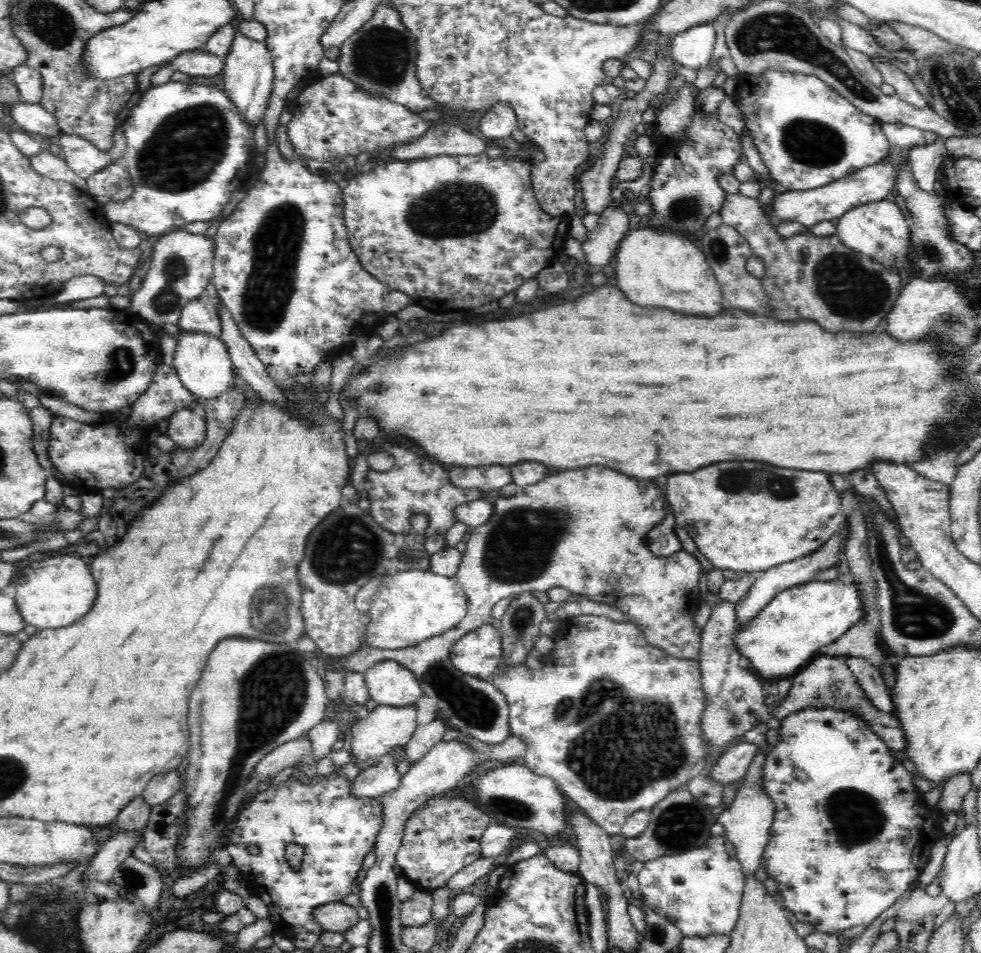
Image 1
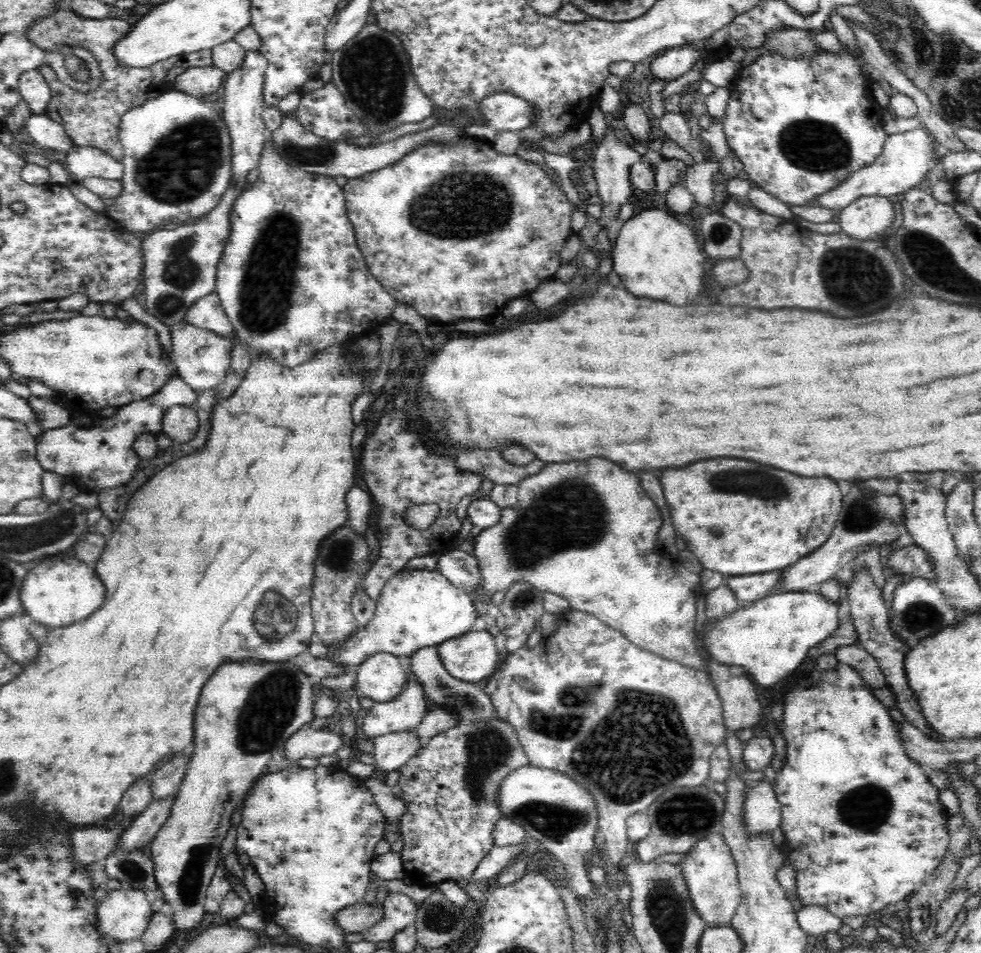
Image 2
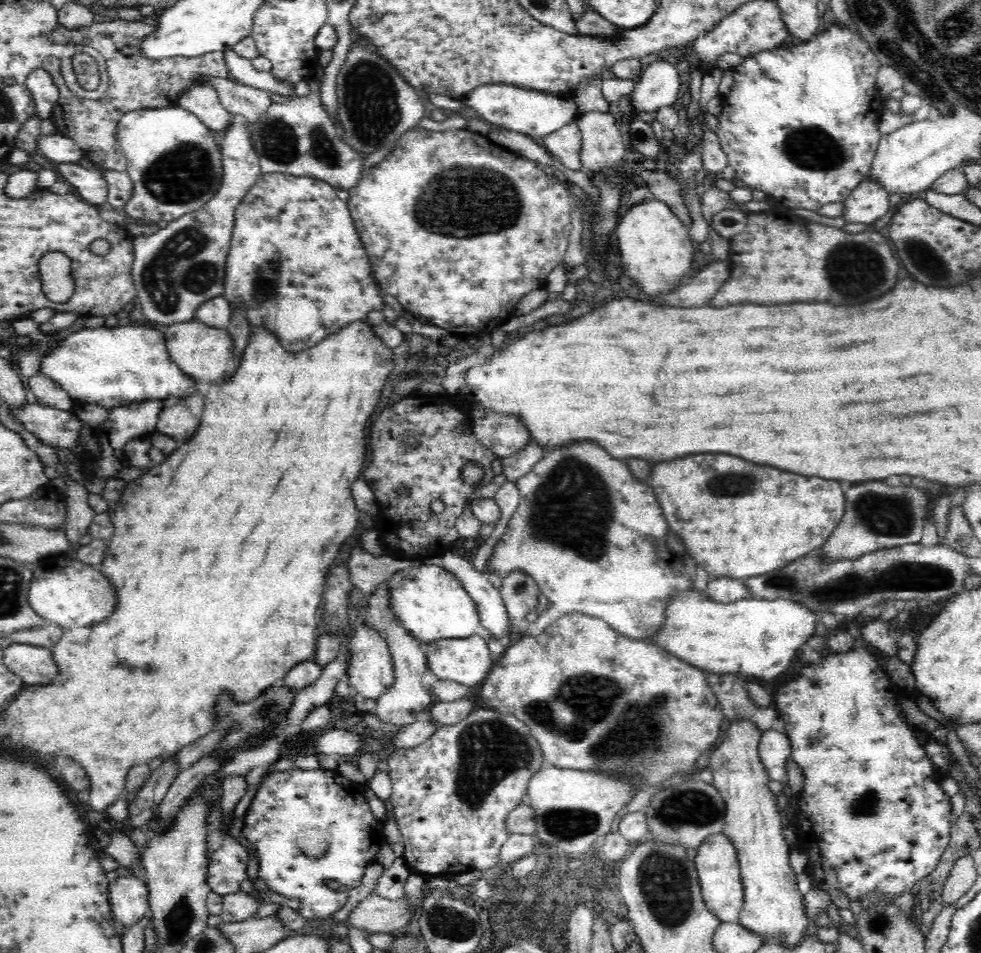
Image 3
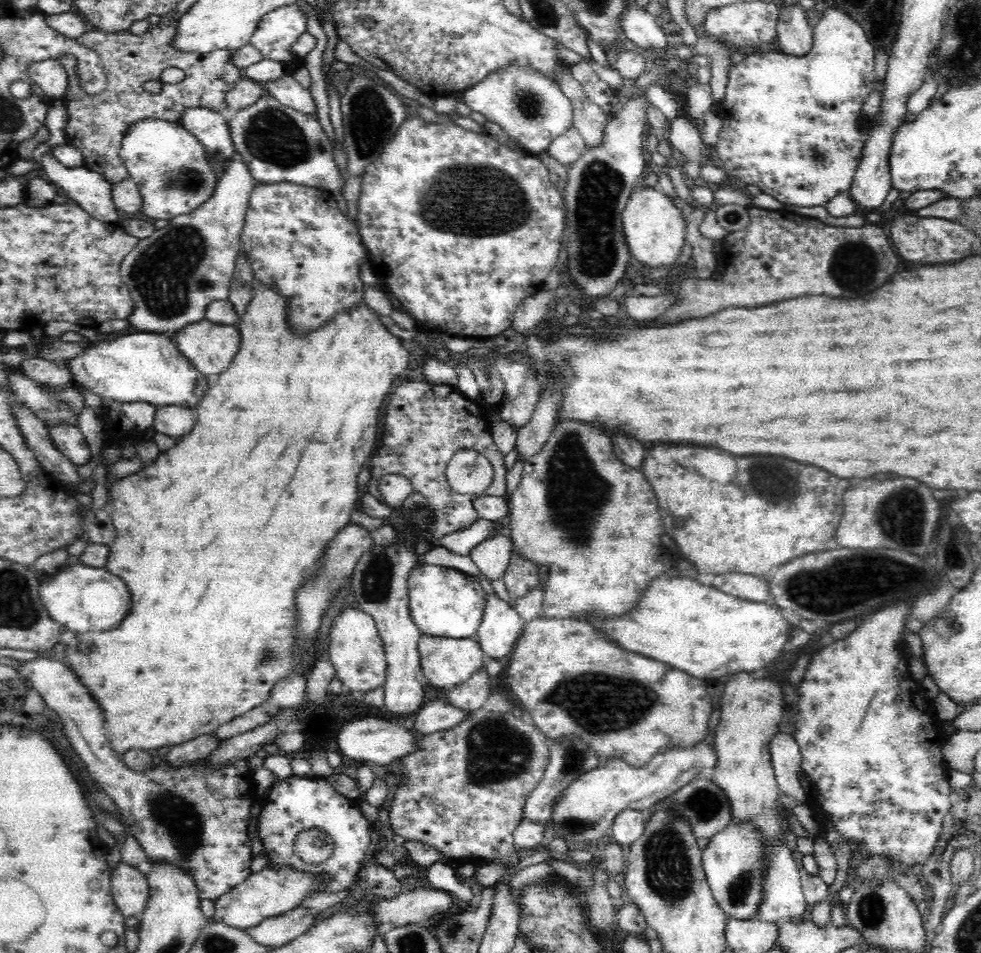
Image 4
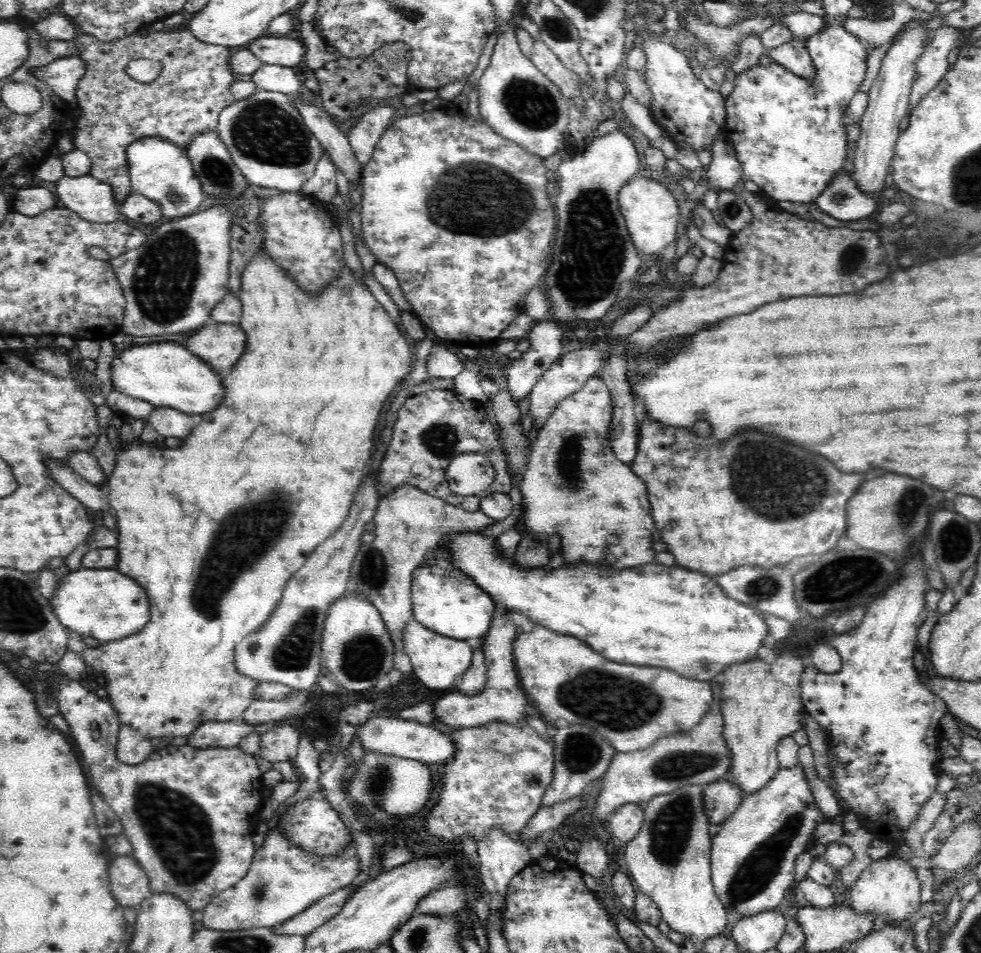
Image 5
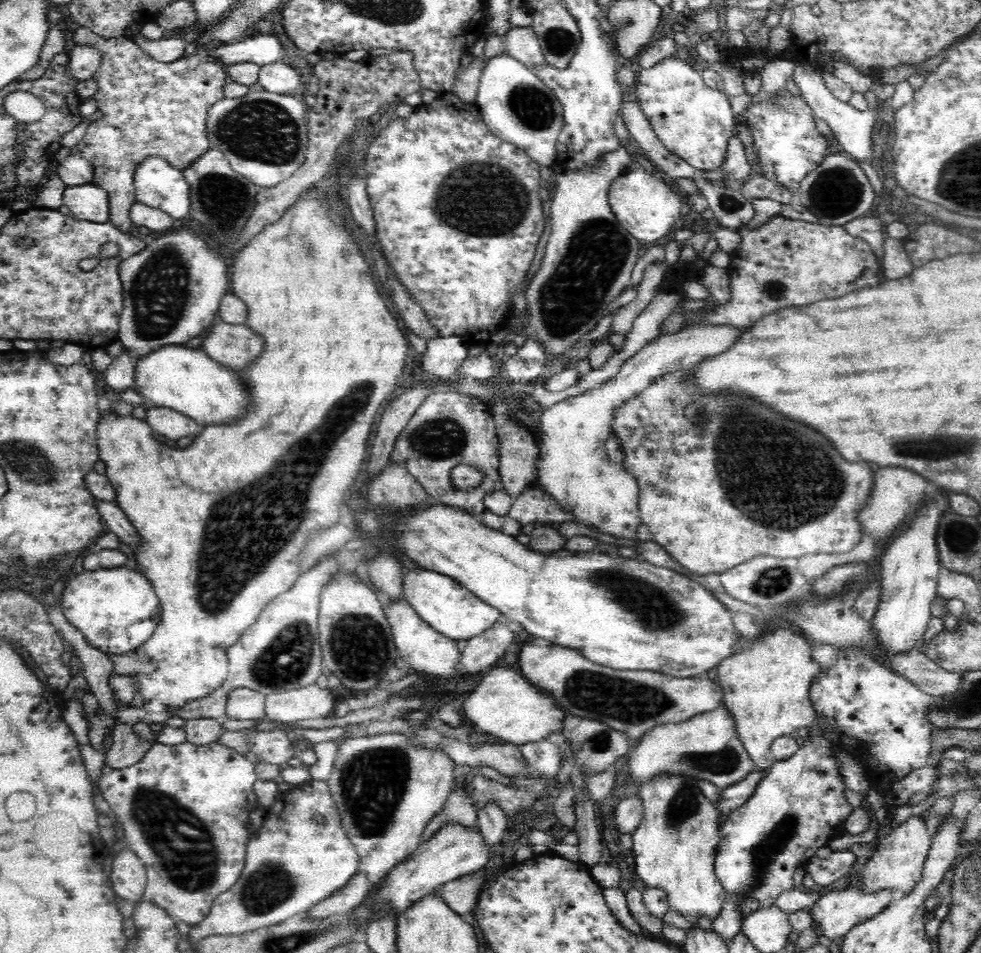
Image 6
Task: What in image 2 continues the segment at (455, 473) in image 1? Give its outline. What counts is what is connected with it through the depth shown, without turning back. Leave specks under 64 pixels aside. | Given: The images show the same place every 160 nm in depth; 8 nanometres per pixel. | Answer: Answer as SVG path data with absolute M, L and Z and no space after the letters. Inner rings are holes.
M474 448L474 450L456 450L455 465L460 472L481 474L485 480L496 484L518 485L524 478L540 472L544 468L542 460L533 460L528 466L516 466L495 450Z

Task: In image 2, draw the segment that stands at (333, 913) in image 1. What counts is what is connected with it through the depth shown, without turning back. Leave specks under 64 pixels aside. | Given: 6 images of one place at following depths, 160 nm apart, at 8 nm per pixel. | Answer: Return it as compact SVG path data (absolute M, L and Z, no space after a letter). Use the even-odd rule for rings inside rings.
M360 902L336 912L335 923L346 933L359 932L373 927L384 916L384 908Z

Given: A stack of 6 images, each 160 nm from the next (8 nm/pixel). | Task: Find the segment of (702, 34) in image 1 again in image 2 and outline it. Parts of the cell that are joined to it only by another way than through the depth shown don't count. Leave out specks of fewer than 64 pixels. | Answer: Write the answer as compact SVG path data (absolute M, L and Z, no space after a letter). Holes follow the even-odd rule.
M701 42L690 43L690 46L677 46L667 49L665 53L651 62L654 79L674 80L686 74L698 63L702 50Z

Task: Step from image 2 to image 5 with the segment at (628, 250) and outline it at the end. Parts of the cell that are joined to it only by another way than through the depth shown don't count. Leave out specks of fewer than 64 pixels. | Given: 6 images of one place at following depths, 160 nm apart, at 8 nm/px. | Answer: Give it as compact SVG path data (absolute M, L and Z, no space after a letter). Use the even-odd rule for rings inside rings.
M641 175L634 176L630 182L620 188L618 204L620 204L627 231L637 251L640 254L668 255L670 244L676 240L678 222L680 222L681 217L676 198L672 195L668 186L663 186L656 179Z

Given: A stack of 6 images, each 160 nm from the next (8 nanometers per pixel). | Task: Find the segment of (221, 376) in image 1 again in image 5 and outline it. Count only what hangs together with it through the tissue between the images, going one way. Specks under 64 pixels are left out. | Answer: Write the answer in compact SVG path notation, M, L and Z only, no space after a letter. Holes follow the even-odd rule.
M210 320L204 326L188 334L190 338L186 340L185 348L218 371L230 370L246 352L246 333L239 323L222 324Z

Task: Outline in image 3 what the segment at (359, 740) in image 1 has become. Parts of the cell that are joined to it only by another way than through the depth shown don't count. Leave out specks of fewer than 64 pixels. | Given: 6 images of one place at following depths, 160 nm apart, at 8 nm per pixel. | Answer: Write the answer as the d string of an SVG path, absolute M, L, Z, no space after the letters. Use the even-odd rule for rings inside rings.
M384 582L378 590L368 593L368 598L366 598L368 622L370 626L378 630L388 643L388 649L390 649L390 655L392 655L392 662L394 663L394 677L396 677L394 684L380 698L376 699L373 713L384 724L396 724L396 726L404 727L427 714L426 708L432 704L432 698L427 690L429 671L425 644L412 637L390 612L390 599L387 582Z

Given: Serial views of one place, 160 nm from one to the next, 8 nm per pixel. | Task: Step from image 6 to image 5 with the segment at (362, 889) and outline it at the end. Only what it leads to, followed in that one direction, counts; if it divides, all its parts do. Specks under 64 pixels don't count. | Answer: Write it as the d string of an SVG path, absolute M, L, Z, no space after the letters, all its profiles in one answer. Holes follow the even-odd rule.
M346 886L324 896L317 903L312 904L306 911L300 912L297 916L286 919L285 923L273 927L273 932L277 934L294 934L307 935L322 926L332 916L340 914L348 898L354 894L356 887Z

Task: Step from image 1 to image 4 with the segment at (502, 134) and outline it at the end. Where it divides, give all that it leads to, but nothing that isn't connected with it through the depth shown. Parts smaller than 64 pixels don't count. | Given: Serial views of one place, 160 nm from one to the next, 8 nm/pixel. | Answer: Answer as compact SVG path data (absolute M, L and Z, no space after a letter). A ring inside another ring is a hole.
M516 60L510 66L492 72L478 84L465 89L457 100L483 114L488 121L500 125L524 150L534 154L547 151L554 138L573 127L572 101L554 78L540 74L523 60Z

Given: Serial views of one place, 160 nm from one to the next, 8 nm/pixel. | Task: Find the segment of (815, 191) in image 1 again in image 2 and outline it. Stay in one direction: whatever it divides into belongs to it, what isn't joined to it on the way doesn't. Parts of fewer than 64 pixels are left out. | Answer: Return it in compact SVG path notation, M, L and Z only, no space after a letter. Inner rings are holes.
M924 125L916 130L891 134L886 139L883 152L873 163L854 171L836 188L823 192L809 204L820 208L841 210L862 196L888 197L905 193L908 189L923 187L926 183L926 174L935 168L936 163L941 162L944 154L945 151L935 142L929 131L926 131Z

